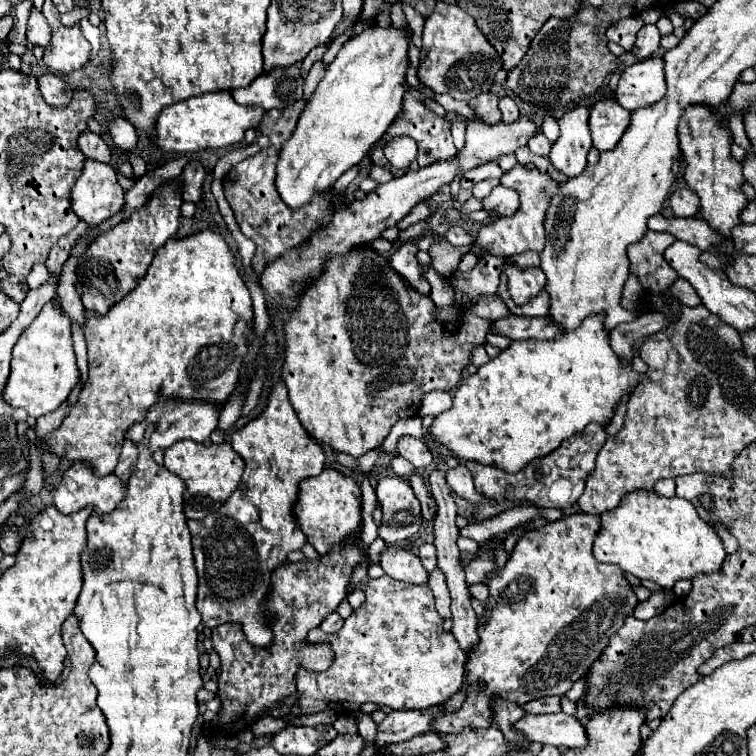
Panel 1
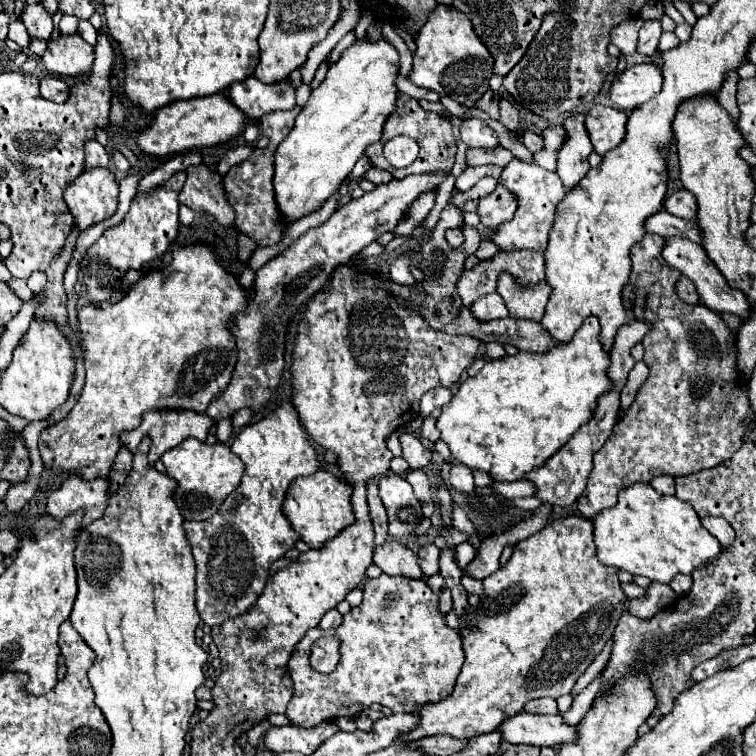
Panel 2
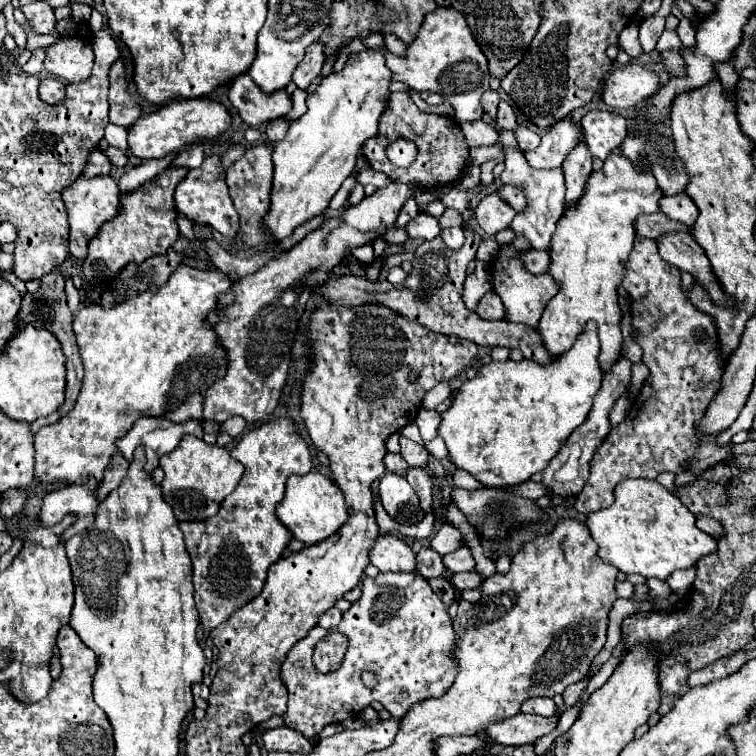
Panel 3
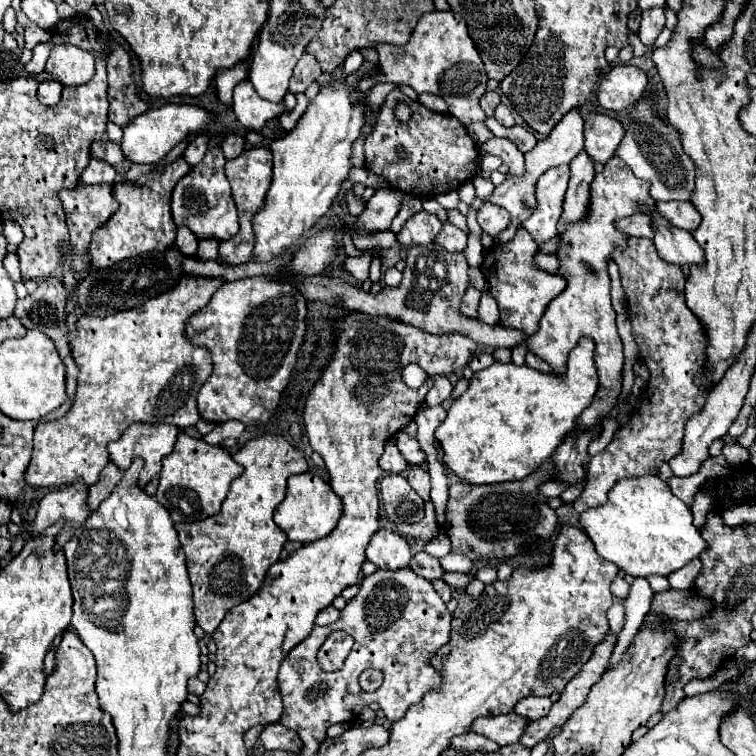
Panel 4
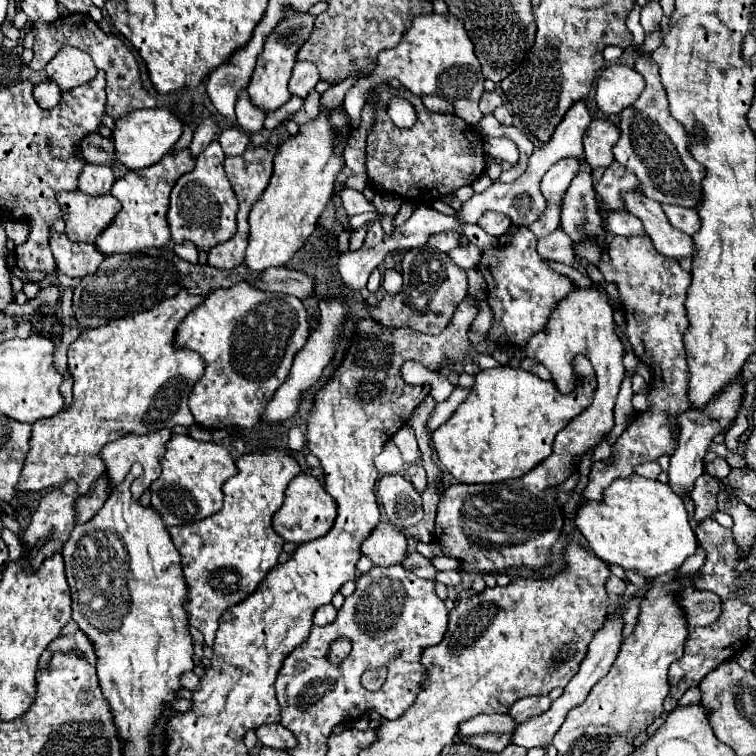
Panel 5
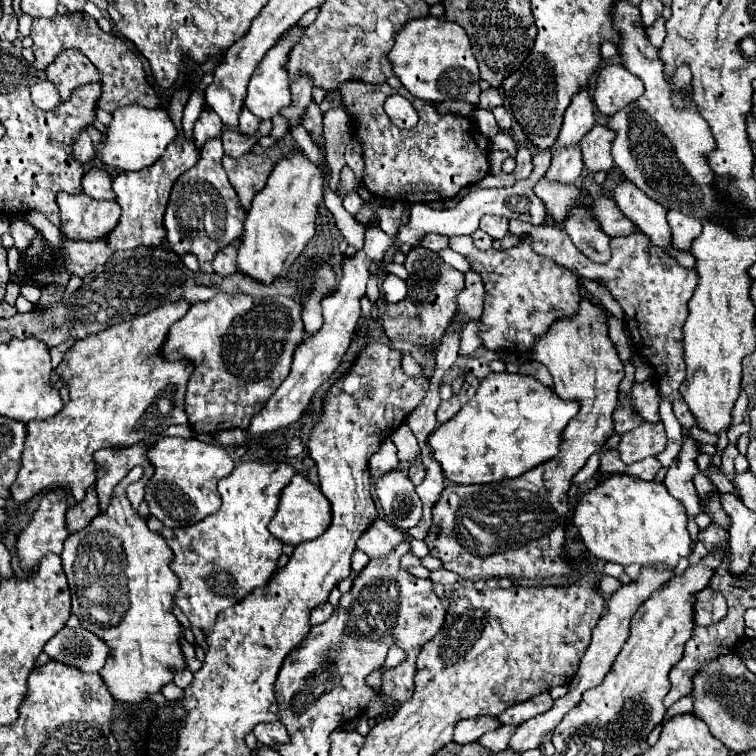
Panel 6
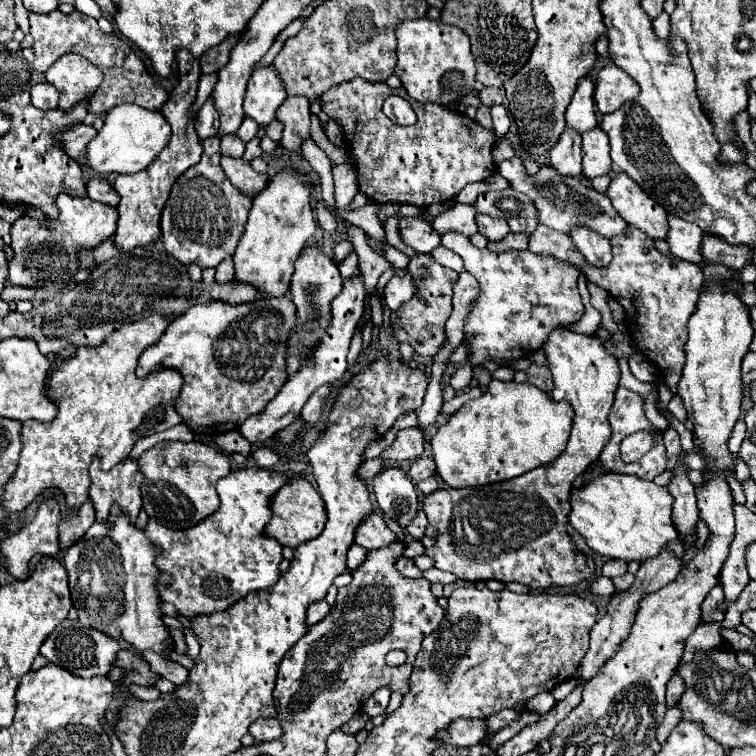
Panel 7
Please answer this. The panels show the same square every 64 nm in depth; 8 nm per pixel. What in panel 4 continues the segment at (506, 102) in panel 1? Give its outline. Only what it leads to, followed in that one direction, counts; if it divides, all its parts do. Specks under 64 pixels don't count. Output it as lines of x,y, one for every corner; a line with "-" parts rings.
500,104
498,108
496,108
496,112
494,112
494,118
500,122
500,124
504,124
504,126
514,126
514,118
512,118
512,112
504,106
504,104

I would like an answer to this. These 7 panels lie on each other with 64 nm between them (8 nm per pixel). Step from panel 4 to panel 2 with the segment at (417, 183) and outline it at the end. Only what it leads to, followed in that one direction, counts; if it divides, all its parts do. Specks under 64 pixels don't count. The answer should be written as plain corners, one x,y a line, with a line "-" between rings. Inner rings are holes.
400,94
396,98
396,112
392,112
392,116
388,116
388,124
384,124
384,136
376,142
376,144
370,144
366,148
366,156
370,158
372,166
376,168
382,168
382,170
388,170
394,178
402,180
410,174
424,174
424,172
450,172
452,166
454,166
454,158
456,158
456,140
454,140
454,134
452,134
452,124
448,118
440,116
440,114
432,114
432,112
424,112
418,104
418,100
406,96
406,94
-
398,134
404,134
404,136
410,136
418,142
420,146
420,154
418,158
406,166
406,168
394,168
392,164
388,164
388,160
382,156
382,146
398,136

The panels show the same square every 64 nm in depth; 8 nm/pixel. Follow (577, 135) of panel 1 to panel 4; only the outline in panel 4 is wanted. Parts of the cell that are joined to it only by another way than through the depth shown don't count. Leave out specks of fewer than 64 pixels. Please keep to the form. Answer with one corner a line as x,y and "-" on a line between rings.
580,152
572,162
572,176
564,198
564,212
560,216
562,224
572,224
584,218
590,204
590,184
594,178
594,164
586,152

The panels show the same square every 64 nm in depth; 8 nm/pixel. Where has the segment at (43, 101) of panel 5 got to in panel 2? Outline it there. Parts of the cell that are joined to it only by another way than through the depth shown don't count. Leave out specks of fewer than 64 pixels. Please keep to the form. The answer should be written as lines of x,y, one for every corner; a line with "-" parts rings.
44,76
40,80
40,94
42,98
50,100
50,102
56,102
56,104
62,104
64,100
68,100
68,94
70,94
70,88
68,84
58,78
58,76

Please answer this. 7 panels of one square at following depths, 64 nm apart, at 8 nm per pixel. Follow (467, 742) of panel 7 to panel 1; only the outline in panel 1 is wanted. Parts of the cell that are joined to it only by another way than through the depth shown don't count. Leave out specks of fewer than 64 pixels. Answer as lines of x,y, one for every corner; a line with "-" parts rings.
526,714
524,720
516,722
516,730
528,736
528,742
550,744
556,748
580,748
586,746
586,730
580,720
568,714

